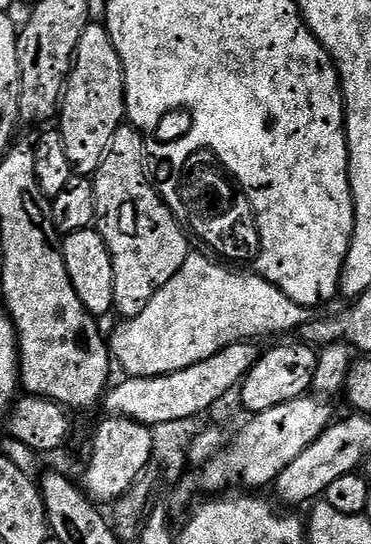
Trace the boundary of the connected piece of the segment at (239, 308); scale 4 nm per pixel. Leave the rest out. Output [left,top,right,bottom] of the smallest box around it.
[109,254,313,377]

